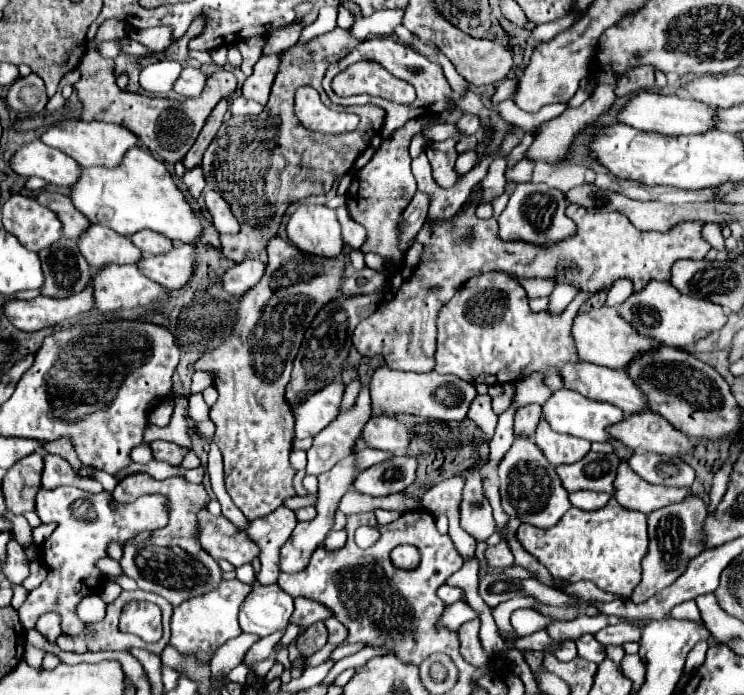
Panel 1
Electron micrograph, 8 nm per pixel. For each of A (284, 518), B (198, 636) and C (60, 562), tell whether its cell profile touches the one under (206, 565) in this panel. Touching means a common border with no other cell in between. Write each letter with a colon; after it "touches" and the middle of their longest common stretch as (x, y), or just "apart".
A: apart
B: touches (199, 596)
C: touches (136, 499)

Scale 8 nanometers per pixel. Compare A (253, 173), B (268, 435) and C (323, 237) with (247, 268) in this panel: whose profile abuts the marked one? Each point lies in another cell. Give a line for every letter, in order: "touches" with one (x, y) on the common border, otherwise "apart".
A: touches (251, 257)
B: touches (255, 283)
C: apart

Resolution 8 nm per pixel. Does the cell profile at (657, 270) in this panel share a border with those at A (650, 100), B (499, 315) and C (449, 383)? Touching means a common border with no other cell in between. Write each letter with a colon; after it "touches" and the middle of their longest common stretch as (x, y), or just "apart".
A: apart
B: touches (451, 298)
C: touches (406, 371)

